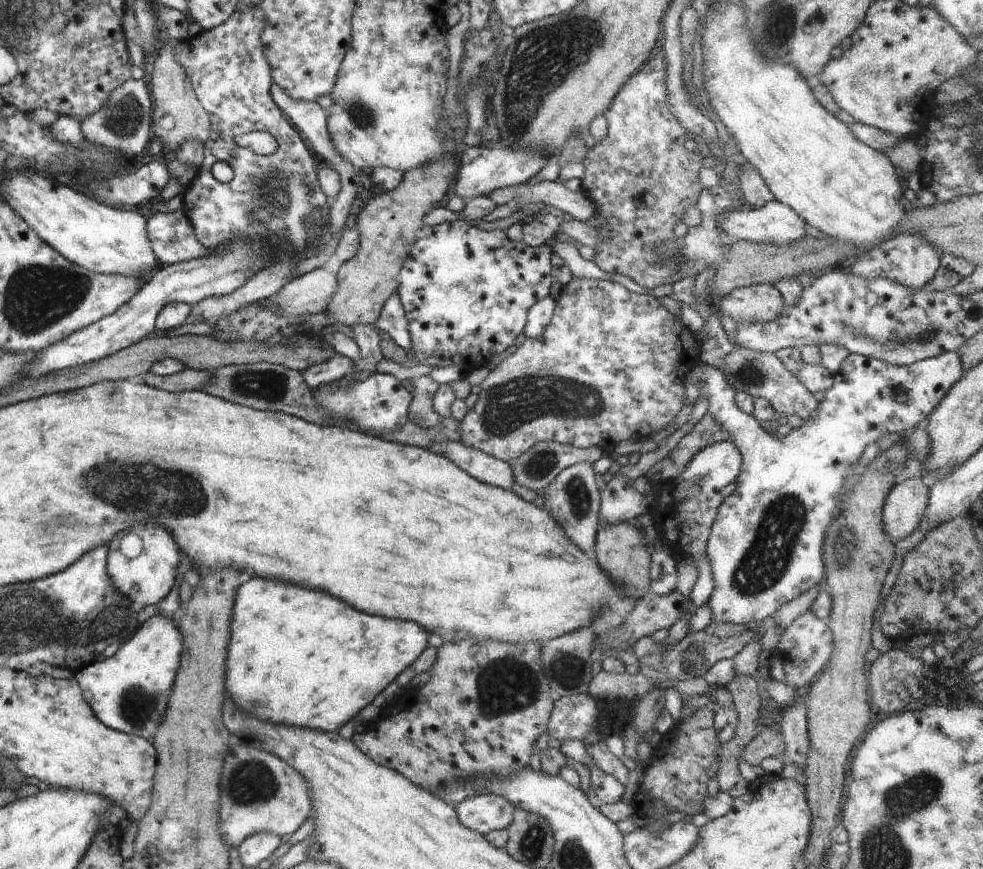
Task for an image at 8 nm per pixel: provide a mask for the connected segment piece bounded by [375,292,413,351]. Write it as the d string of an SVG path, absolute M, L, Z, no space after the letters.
M397 292L392 294L384 303L375 325L384 334L388 334L400 348L406 351L413 348L408 330L408 321L406 320L405 312Z

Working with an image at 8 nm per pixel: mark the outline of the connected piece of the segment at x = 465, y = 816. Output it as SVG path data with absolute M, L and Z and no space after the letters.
M479 794L454 807L460 824L482 835L506 829L514 818L514 807L500 795Z

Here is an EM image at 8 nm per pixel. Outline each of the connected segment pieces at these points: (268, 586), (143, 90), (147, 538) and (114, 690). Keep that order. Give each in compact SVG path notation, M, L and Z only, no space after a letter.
M244 577L241 585L237 588L235 596L235 606L232 618L230 618L230 642L228 642L228 652L226 656L226 678L227 696L230 696L246 714L256 716L258 720L272 722L272 724L284 724L284 726L300 726L300 728L323 730L326 732L339 732L344 724L354 720L360 710L368 706L396 677L408 666L412 666L428 644L429 634L418 626L416 622L402 622L402 620L388 620L381 616L370 616L364 612L354 610L350 604L328 596L328 592L322 590L312 590L312 588L302 588L302 586L292 586L282 580L272 580L272 578L248 578Z
M130 78L118 86L96 114L81 122L84 138L124 157L135 157L142 153L153 136L151 130L153 102L150 101L150 93L150 87L142 79Z
M131 526L122 530L112 542L109 542L109 571L112 586L128 600L134 600L137 607L143 607L160 602L172 590L180 571L181 550L174 542L172 534L163 526Z
M152 616L142 623L142 628L113 656L104 661L94 661L75 672L76 682L80 683L82 694L97 718L111 729L150 740L168 710L168 697L172 694L176 673L180 668L182 643L182 634L172 619Z

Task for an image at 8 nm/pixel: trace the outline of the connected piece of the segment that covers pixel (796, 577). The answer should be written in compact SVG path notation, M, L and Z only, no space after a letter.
M948 351L935 357L930 357L921 361L913 362L906 365L894 365L883 360L870 358L870 356L864 356L858 353L850 353L844 362L840 365L839 371L833 375L832 388L825 390L826 394L824 400L818 403L818 408L815 410L815 414L808 420L803 420L804 423L798 428L793 428L786 436L777 436L764 431L764 428L760 423L750 414L742 412L735 402L735 392L737 388L732 384L728 384L726 376L722 374L722 371L717 368L712 368L706 364L701 364L704 368L702 370L702 380L700 380L700 394L706 396L708 400L708 410L712 414L712 418L722 426L722 428L730 434L731 441L737 446L741 456L742 464L740 467L740 474L735 480L736 489L734 492L724 498L722 504L719 506L716 520L711 526L710 536L707 544L708 558L711 562L711 576L714 580L714 592L710 595L709 602L707 603L712 610L712 623L736 623L738 625L745 625L750 620L765 621L766 619L773 618L774 614L778 613L778 610L788 604L790 600L794 600L797 596L800 596L803 592L808 592L816 588L818 584L823 584L824 581L824 559L822 556L823 537L825 531L829 526L829 523L834 518L837 512L838 500L844 492L844 486L848 482L848 476L850 476L850 468L852 464L861 458L864 448L872 442L876 442L880 436L884 434L901 434L904 432L915 430L922 422L929 417L929 414L942 402L942 399L946 396L947 392L962 378L964 369L962 369L962 363L960 357L956 351Z

